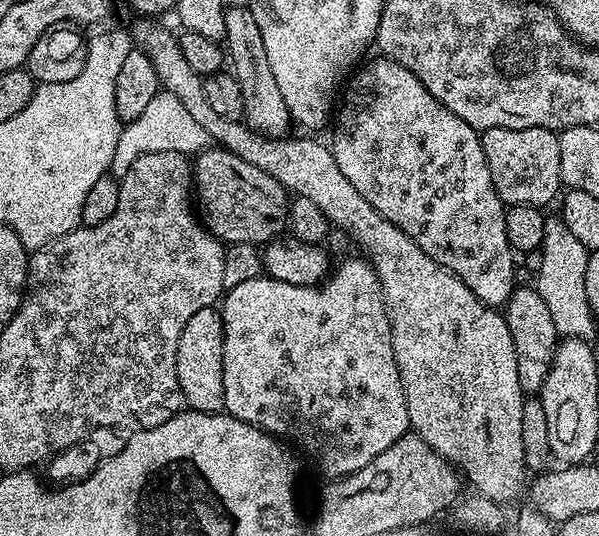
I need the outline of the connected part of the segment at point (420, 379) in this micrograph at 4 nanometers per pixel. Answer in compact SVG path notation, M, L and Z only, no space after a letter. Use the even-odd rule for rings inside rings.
M138 19L132 28L132 41L137 48L152 59L152 67L156 67L159 86L165 92L176 95L184 108L192 114L192 119L208 131L211 142L221 148L232 151L244 163L252 163L260 167L260 171L268 171L272 179L276 179L286 188L287 194L294 197L312 199L320 211L330 220L331 226L343 229L360 248L365 260L376 271L378 282L382 284L382 298L386 304L386 313L390 316L392 331L392 347L396 355L398 370L402 376L404 399L408 407L410 428L432 451L436 451L445 461L457 467L475 485L477 492L483 497L490 497L499 503L510 503L513 497L523 496L528 485L526 452L522 426L524 420L524 394L520 387L520 375L516 371L516 347L512 343L512 331L508 331L505 316L495 306L485 305L448 267L440 267L432 255L420 251L420 247L400 227L396 227L388 219L384 219L348 183L341 173L334 158L334 150L329 144L321 145L313 141L313 136L294 137L263 137L254 132L245 120L226 121L209 105L204 95L203 74L192 71L192 66L184 59L180 51L180 43L175 34L170 34L162 25L154 25L153 20Z

